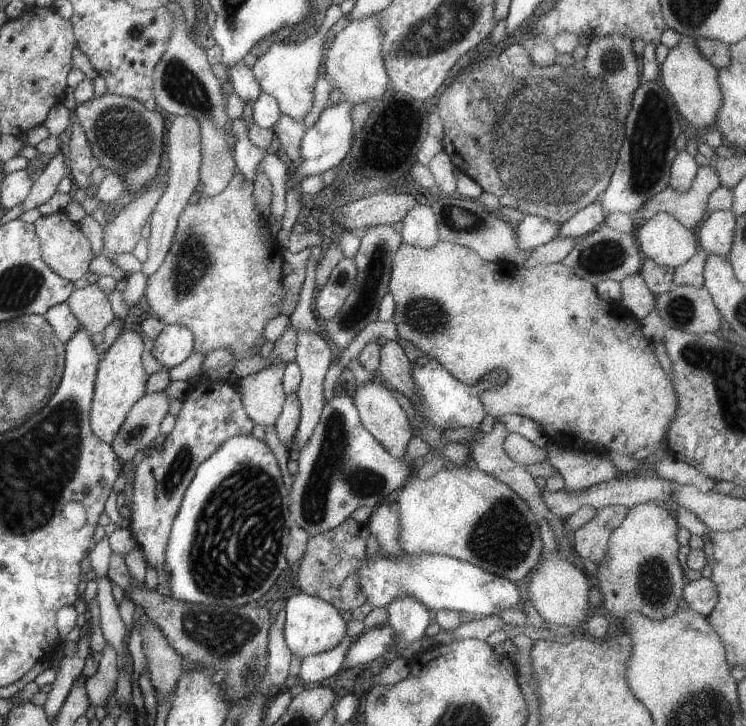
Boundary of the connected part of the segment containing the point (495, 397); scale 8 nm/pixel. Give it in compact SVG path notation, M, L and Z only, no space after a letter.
M445 241L431 244L429 248L415 248L401 242L397 250L391 254L391 273L388 281L387 293L391 294L395 306L395 313L390 319L399 338L410 342L417 350L421 350L427 357L433 358L452 378L463 385L475 386L483 376L493 370L504 370L507 379L501 386L495 386L478 392L479 402L487 415L501 417L506 414L520 415L531 418L542 427L545 435L551 438L559 432L567 434L571 442L579 444L593 444L595 448L603 448L603 452L617 452L617 455L630 456L639 448L657 448L667 431L669 422L675 413L675 394L669 384L669 378L663 368L659 366L657 358L653 355L651 343L639 332L637 320L630 317L627 311L618 306L605 302L595 294L593 284L585 282L573 274L571 268L563 264L537 265L524 269L509 268L507 265L490 261L483 261L473 250Z

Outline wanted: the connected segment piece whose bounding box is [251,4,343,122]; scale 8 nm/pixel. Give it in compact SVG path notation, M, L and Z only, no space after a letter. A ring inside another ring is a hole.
M331 4L327 8L325 18L315 34L309 38L299 38L295 43L273 42L266 51L264 51L255 60L251 68L252 76L255 78L261 92L269 94L275 98L280 114L285 114L293 120L302 122L306 114L310 112L314 98L314 85L317 79L317 70L321 64L321 57L326 47L325 32L331 28L341 18L343 14L337 4Z

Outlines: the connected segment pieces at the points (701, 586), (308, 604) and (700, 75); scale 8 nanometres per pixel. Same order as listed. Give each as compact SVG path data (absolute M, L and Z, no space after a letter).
M700 577L690 580L684 586L681 598L687 603L689 610L708 617L715 606L717 592L715 585L709 579Z
M298 593L287 600L283 635L288 650L298 658L306 658L316 653L329 651L341 643L346 636L346 624L338 609L331 603L315 596Z
M688 38L669 50L665 60L659 66L657 81L665 92L671 96L680 118L685 119L696 129L709 129L715 122L717 110L719 110L722 102L717 74L718 70L715 70L705 58L699 56L694 40Z

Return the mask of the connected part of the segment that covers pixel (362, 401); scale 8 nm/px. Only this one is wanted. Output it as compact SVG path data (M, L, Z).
M377 380L363 382L355 390L355 396L351 396L353 405L358 413L361 426L379 442L383 449L393 458L403 458L408 441L412 438L407 415L397 400L393 398L392 390L379 384Z

